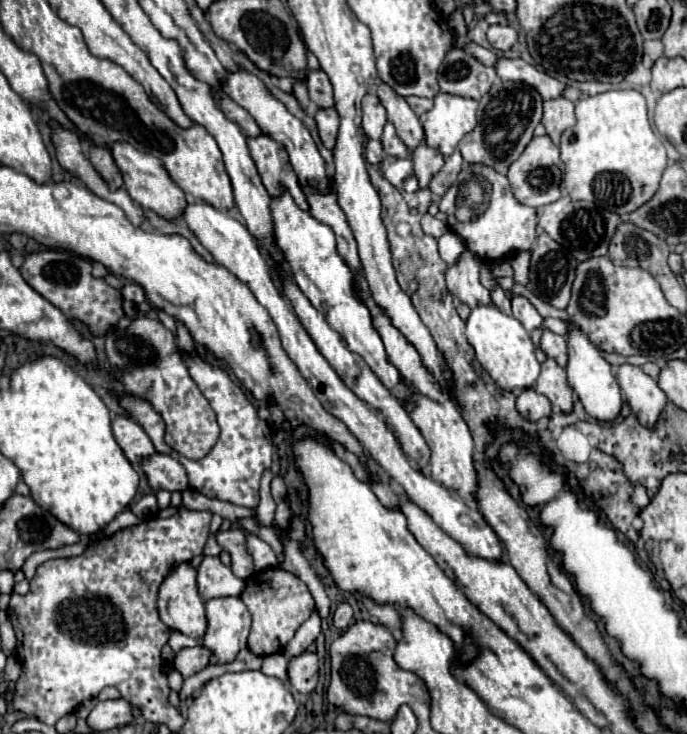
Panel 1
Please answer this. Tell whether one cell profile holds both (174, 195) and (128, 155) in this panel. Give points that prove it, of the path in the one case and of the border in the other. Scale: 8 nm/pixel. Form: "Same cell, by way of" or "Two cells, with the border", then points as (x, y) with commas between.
Same cell, by way of (162, 177)

